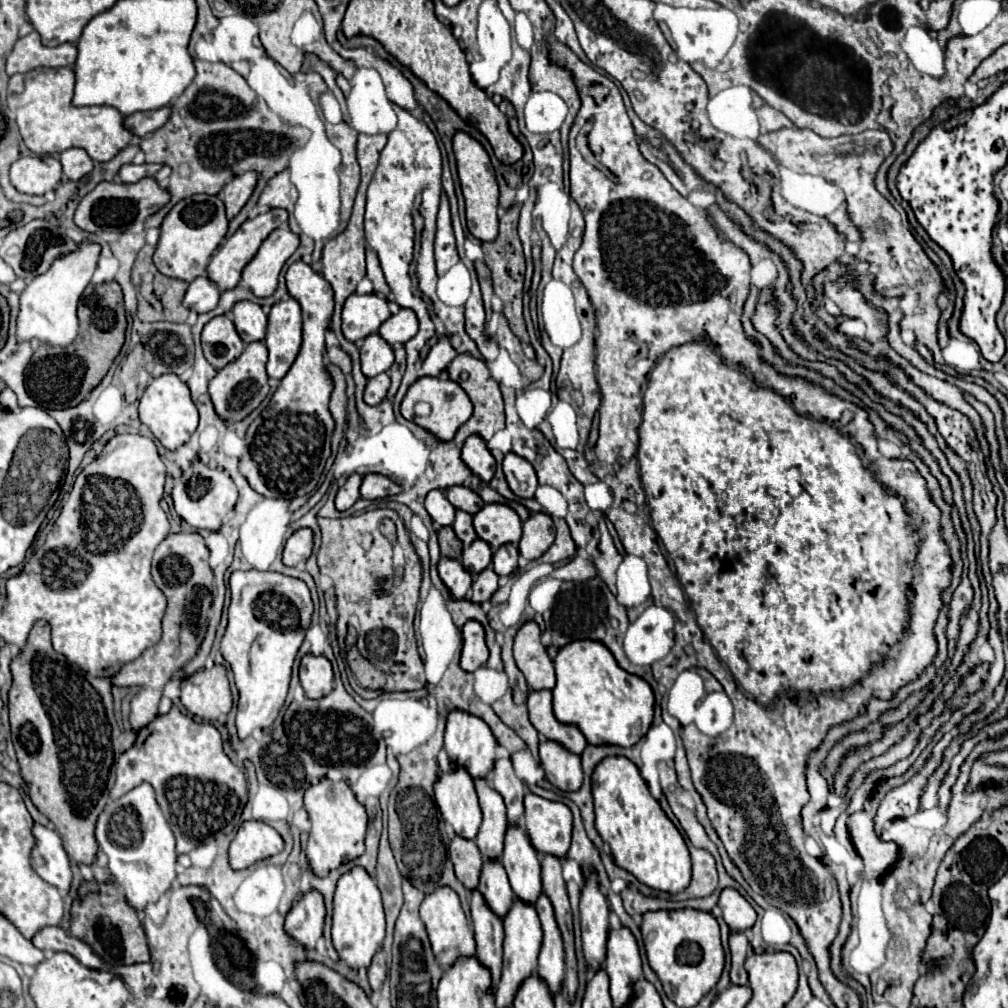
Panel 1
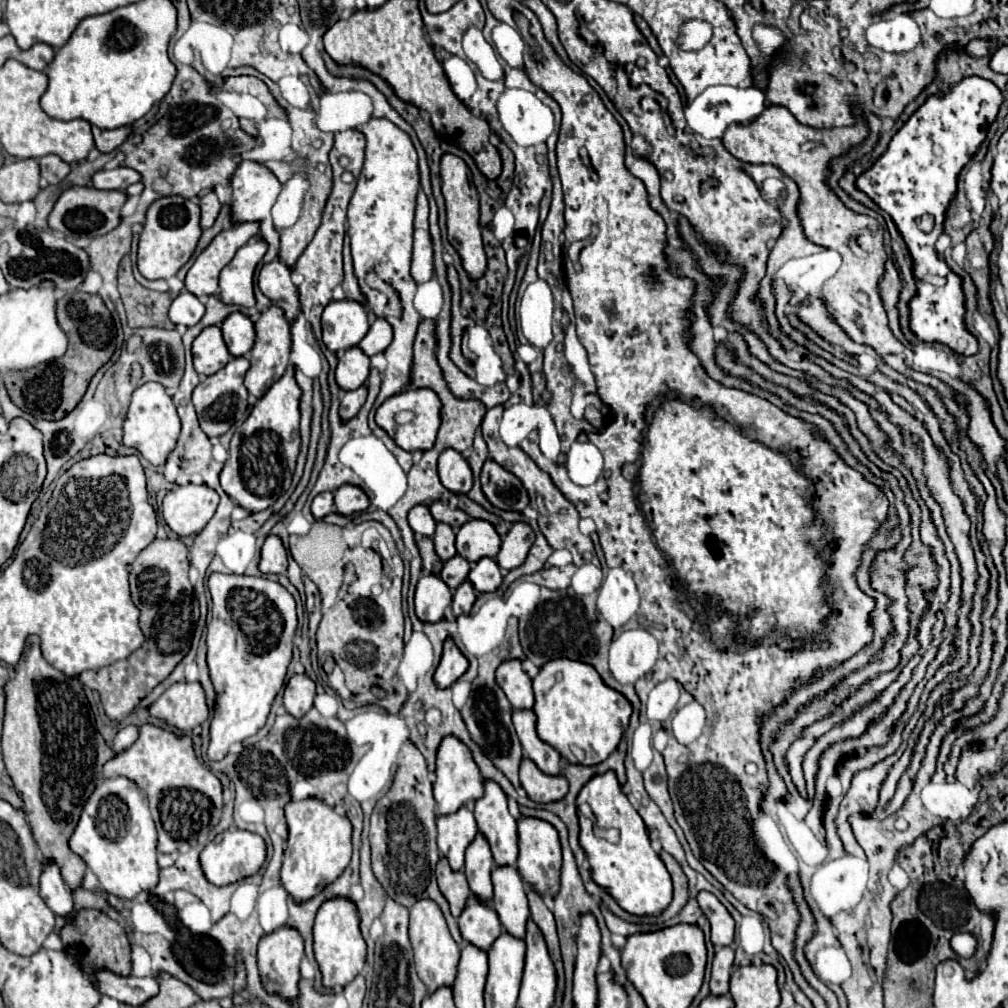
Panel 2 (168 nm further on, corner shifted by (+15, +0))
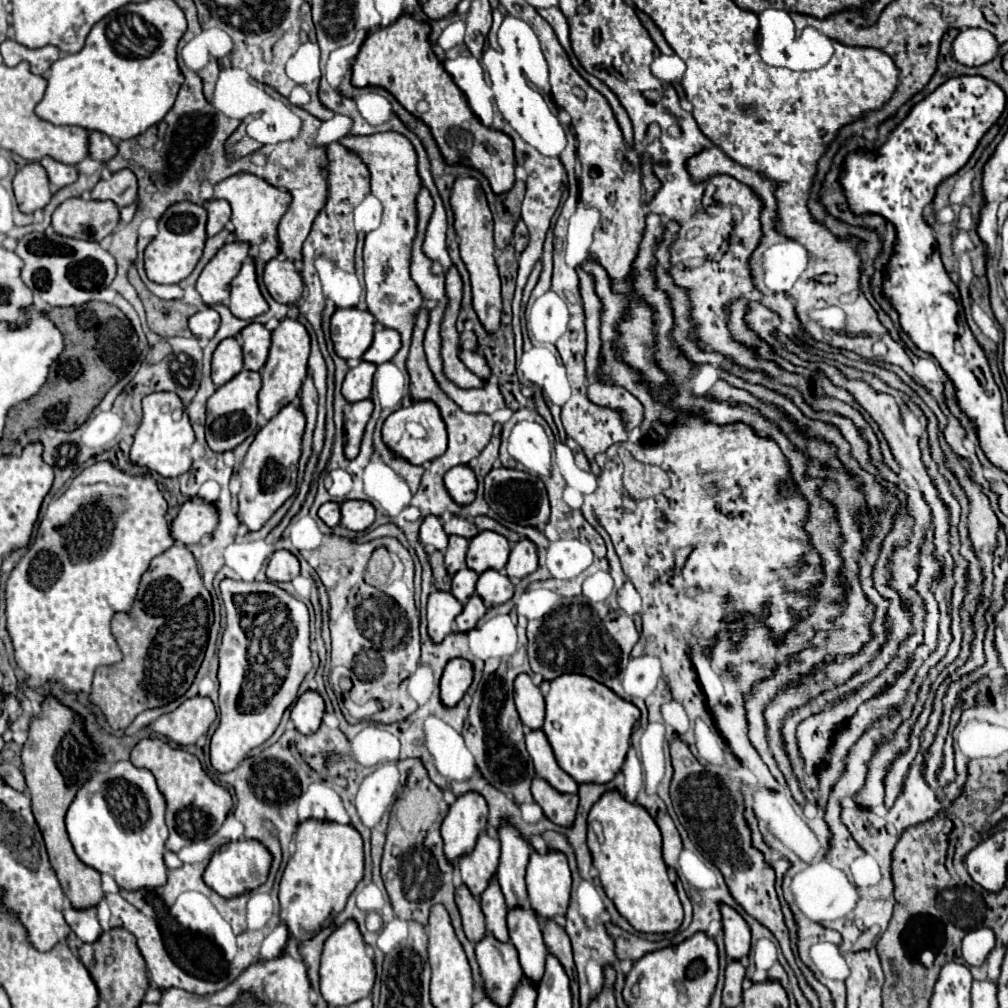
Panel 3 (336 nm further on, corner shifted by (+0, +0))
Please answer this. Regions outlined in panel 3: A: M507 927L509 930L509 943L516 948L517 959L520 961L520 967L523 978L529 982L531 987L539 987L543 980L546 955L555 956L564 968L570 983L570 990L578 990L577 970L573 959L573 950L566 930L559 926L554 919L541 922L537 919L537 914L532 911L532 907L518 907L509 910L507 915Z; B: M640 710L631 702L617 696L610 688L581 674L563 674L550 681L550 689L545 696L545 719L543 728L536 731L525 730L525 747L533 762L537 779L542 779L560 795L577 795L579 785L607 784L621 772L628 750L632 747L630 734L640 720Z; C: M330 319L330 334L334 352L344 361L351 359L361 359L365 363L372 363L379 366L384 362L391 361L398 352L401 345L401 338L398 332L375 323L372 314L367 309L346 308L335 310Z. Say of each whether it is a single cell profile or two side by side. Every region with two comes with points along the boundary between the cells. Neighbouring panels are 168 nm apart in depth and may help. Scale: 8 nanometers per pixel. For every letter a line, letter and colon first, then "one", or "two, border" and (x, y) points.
A: two, border (542, 922), (540, 928), (543, 944), (549, 954)
B: two, border (541, 729), (557, 765), (579, 784)
C: two, border (375, 323), (371, 343), (360, 356), (361, 358)

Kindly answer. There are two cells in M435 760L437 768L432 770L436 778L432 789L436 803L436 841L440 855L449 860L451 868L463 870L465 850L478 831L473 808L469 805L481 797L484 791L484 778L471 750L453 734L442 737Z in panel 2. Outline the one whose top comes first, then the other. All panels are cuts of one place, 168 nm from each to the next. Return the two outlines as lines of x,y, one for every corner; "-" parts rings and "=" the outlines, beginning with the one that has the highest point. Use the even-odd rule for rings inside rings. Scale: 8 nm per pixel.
448,734
442,737
436,753
435,784
432,785
436,814
450,814
461,806
471,805
484,791
484,778
473,758
471,750
457,736
=
464,805
450,814
436,814
435,824
440,855
449,860
453,870
463,870
465,850
478,831
473,808

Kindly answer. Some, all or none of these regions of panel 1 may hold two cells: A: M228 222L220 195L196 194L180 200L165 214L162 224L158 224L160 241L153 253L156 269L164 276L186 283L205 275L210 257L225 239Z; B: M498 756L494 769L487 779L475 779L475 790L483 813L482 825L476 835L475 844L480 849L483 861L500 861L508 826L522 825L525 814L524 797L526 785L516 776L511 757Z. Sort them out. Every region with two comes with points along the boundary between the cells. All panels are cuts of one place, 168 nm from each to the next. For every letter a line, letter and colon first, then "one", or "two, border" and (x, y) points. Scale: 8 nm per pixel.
A: one
B: two, border (488, 778), (490, 785), (503, 800), (506, 808), (506, 820), (509, 825)

